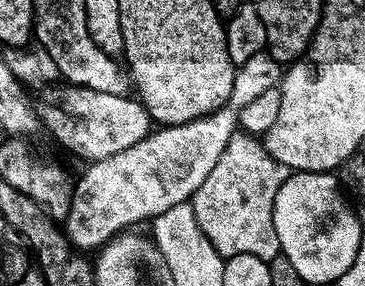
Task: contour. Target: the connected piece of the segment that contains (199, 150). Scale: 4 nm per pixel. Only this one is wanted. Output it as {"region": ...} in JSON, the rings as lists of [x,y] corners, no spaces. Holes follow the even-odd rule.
{"region":[[[267,50],[259,51],[249,61],[237,66],[230,97],[219,109],[182,125],[161,126],[149,132],[149,135],[130,149],[96,163],[91,162],[78,183],[76,181],[73,186],[71,205],[62,225],[69,244],[84,253],[88,249],[94,251],[103,247],[113,236],[143,222],[139,217],[136,220],[126,219],[138,211],[138,195],[134,195],[134,189],[146,187],[142,175],[136,173],[154,171],[166,195],[182,195],[183,202],[189,202],[214,166],[218,165],[219,158],[230,143],[230,137],[239,130],[242,109],[268,89],[278,87],[283,75],[281,60]],[[122,199],[128,199],[130,205],[122,205]]]}

